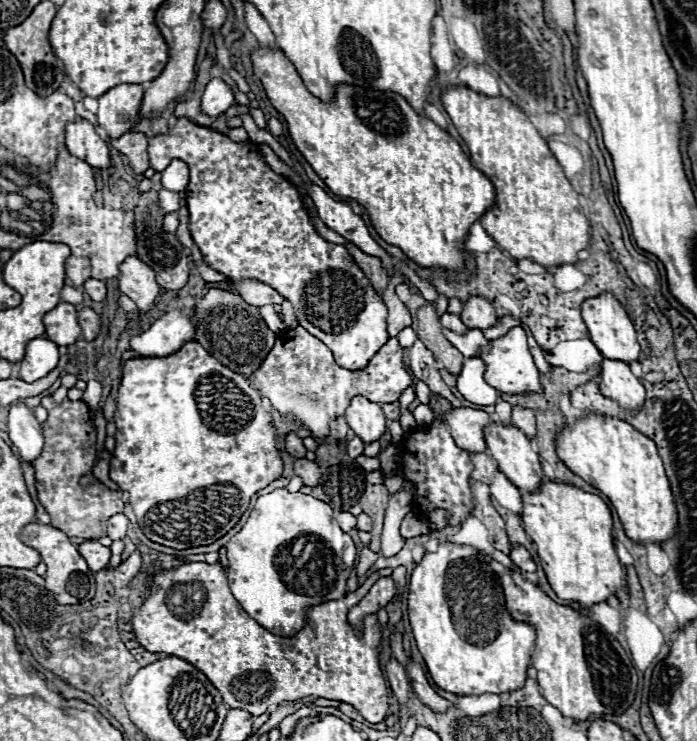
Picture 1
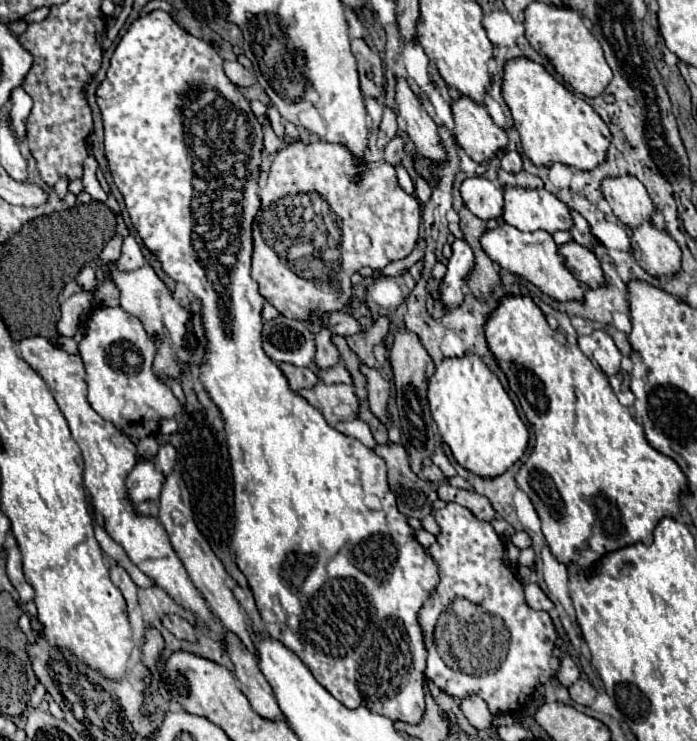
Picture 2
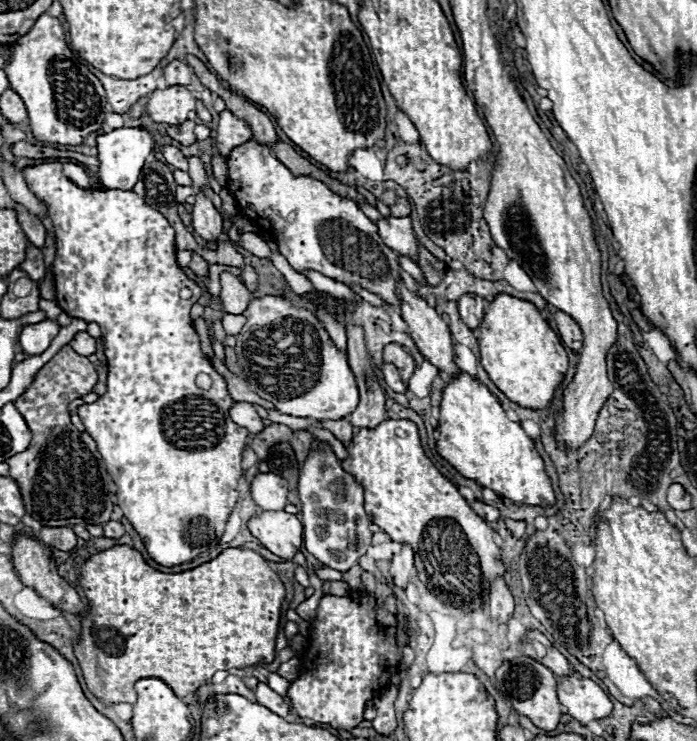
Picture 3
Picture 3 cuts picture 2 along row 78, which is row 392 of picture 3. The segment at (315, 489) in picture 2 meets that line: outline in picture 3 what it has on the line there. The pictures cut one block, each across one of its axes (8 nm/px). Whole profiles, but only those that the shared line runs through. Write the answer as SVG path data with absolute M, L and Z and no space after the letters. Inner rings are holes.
M44 162L44 164L36 164L36 166L26 166L24 176L26 176L26 182L30 184L30 188L34 188L34 192L44 202L48 202L50 212L52 212L50 218L52 218L54 232L56 232L56 260L54 260L54 270L52 272L54 272L58 306L64 312L68 312L70 316L82 318L86 322L98 322L100 328L102 328L104 354L108 358L108 388L102 396L98 396L98 400L94 404L82 404L78 408L78 416L82 418L82 422L86 426L86 432L98 442L98 452L102 454L102 458L106 462L106 470L110 472L112 480L118 486L118 492L116 492L118 506L122 508L122 512L130 520L130 524L136 528L136 532L142 536L150 558L154 562L162 564L162 566L178 566L178 564L184 564L184 562L192 562L198 554L214 548L218 544L218 540L222 538L222 534L224 534L230 512L238 502L238 490L236 488L238 488L238 480L244 476L244 468L240 466L240 462L242 462L242 452L246 448L246 438L248 438L248 430L238 426L236 422L232 422L232 418L228 416L230 408L236 402L228 394L226 380L214 370L212 362L202 354L200 338L198 338L198 334L194 330L194 324L192 324L192 318L190 318L190 308L192 308L194 302L198 302L198 298L202 298L204 288L200 288L194 280L190 280L182 272L182 268L178 266L176 246L174 246L174 228L168 224L168 220L160 212L152 210L136 192L132 192L132 190L122 190L122 192L84 190L84 188L76 186L74 182L70 182L62 174L62 164L60 162ZM182 288L192 290L190 300L180 298ZM198 374L208 374L212 378L212 386L208 390L202 390L202 388L196 386L196 376Z

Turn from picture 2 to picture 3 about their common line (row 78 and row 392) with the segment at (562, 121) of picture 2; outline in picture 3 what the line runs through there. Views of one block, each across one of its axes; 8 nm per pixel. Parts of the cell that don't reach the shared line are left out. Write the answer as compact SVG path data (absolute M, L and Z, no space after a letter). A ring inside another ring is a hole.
M496 296L480 324L480 362L490 380L518 406L528 410L546 410L554 402L554 392L560 388L564 374L568 372L568 356L558 334L540 316L538 308L526 300L514 296Z

